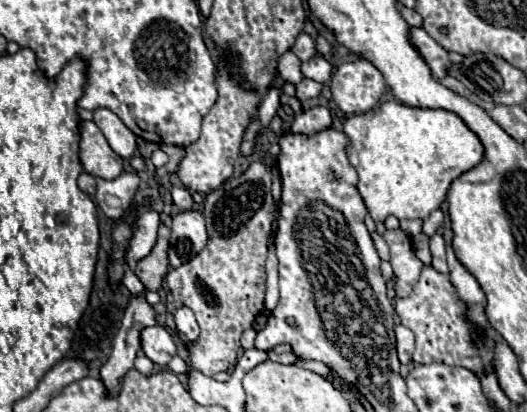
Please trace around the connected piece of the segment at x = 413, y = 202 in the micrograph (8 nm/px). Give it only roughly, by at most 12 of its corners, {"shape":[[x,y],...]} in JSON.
{"shape":[[397,100],[347,118],[375,222],[427,220],[483,158],[457,114]]}

